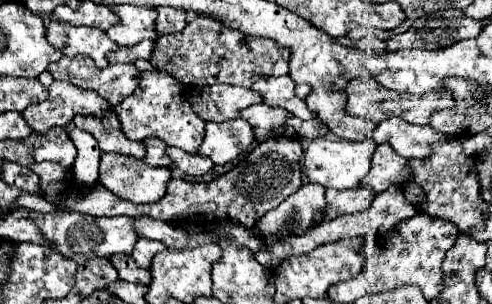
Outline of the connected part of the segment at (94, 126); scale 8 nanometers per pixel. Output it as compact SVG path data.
M109 111L109 115L101 115L101 117L77 115L73 119L73 123L79 129L91 133L97 139L101 151L131 155L131 157L137 157L137 159L145 157L145 145L141 141L131 141L123 135L121 123L119 123L119 119L113 111Z

